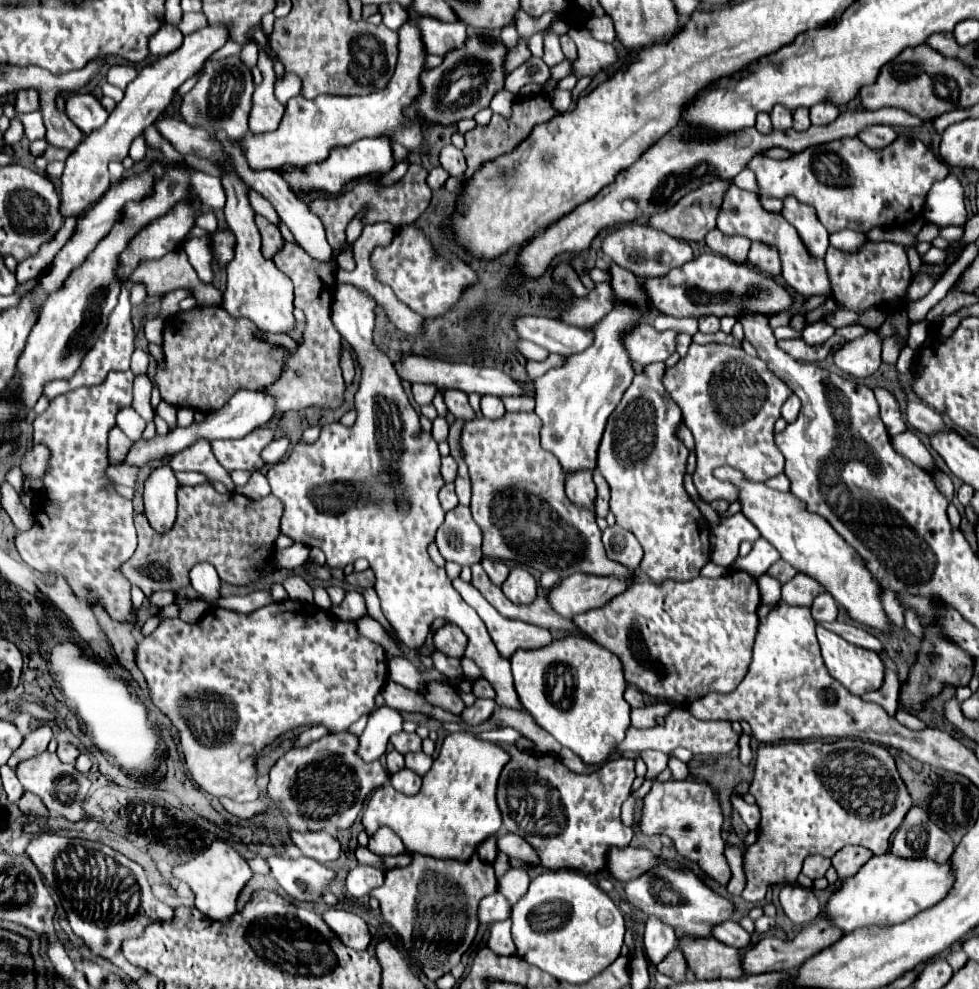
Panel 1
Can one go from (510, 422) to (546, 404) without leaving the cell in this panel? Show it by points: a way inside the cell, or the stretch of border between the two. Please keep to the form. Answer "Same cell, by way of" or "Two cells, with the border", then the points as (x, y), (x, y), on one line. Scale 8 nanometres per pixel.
Two cells, with the border (534, 412), (542, 423), (540, 430), (541, 447), (545, 451), (552, 453), (559, 460), (561, 469), (566, 474)

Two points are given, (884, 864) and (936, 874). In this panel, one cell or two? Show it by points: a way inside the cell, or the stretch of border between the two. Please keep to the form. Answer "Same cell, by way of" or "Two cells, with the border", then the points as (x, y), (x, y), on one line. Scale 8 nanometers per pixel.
Same cell, by way of (910, 873)

